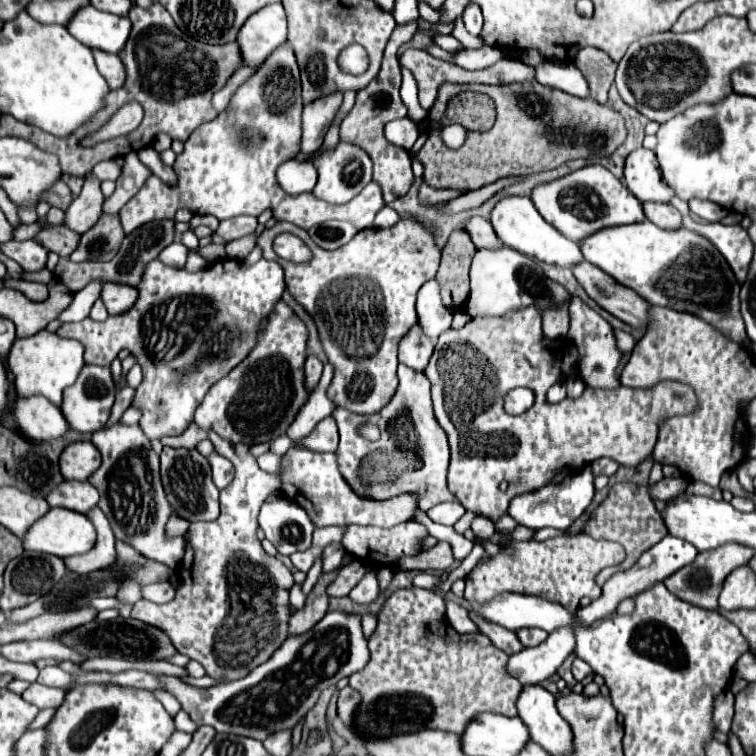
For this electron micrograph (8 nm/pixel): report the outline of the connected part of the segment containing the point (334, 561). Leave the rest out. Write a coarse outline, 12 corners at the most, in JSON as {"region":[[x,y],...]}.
{"region":[[341,543],[329,544],[322,555],[322,574],[339,567],[344,556]]}

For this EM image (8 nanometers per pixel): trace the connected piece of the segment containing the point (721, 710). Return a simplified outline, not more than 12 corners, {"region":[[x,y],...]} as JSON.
{"region":[[725,689],[714,704],[714,722],[724,734],[732,724],[735,695]]}

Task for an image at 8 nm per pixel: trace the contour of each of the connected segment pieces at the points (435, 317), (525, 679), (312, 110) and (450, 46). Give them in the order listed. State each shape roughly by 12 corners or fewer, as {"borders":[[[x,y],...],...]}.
{"borders":[[[428,280],[416,302],[422,332],[436,340],[450,328],[452,314],[440,288]],[[566,628],[512,654],[506,674],[524,686],[552,676],[572,654]],[[342,96],[306,104],[302,154],[320,148]],[[436,36],[434,42],[450,52],[464,50],[454,36]]]}

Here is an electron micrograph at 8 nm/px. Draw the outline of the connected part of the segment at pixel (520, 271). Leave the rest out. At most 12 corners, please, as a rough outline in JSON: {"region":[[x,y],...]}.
{"region":[[478,250],[466,312],[504,316],[570,302],[534,258]]}

